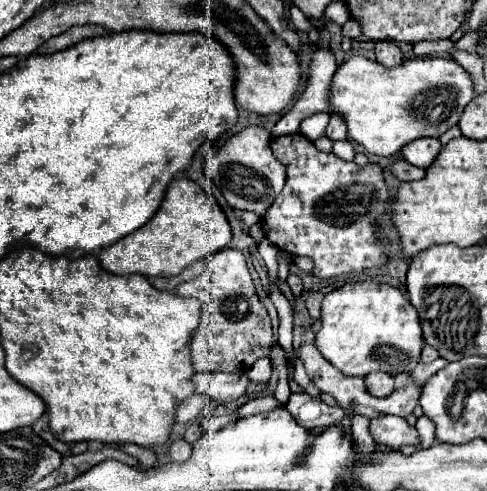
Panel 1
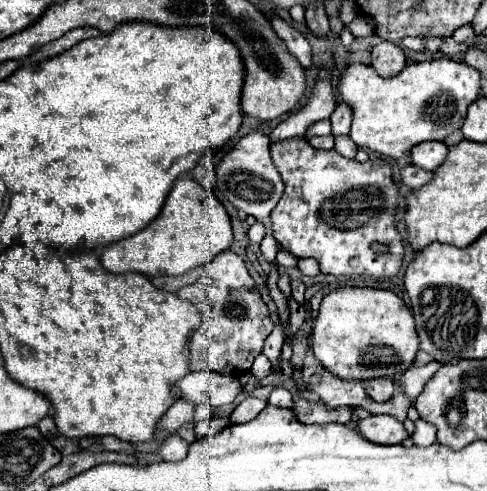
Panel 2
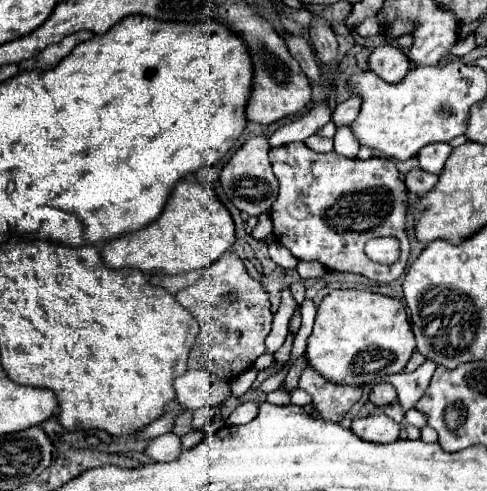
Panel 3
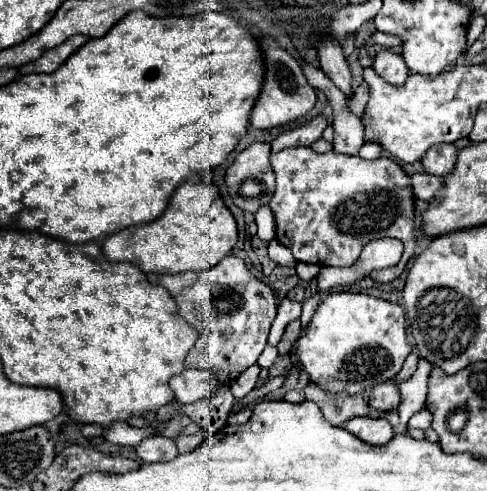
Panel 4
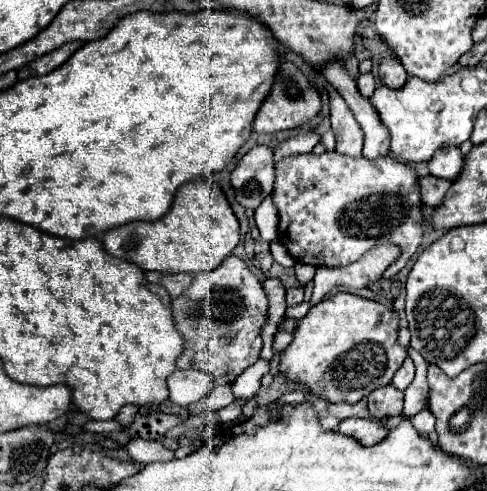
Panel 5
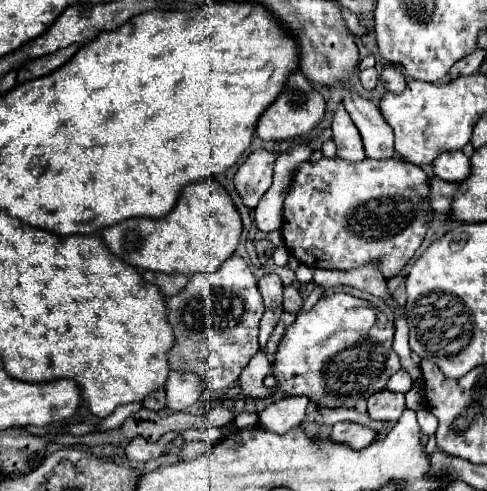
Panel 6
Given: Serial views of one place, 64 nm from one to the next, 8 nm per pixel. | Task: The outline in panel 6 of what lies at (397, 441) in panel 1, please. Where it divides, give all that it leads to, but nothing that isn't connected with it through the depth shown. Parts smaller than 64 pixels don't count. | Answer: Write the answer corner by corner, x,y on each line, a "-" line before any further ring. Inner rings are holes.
338,422
332,426
330,440
336,444
346,444
348,448
354,448
354,450
362,450
376,440
376,432
372,432
370,428
358,426
358,424

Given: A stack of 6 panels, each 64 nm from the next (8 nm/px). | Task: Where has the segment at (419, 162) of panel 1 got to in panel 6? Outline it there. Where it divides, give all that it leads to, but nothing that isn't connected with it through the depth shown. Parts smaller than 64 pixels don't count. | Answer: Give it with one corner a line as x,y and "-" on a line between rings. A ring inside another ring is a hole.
446,152
444,156
440,156
440,160
436,160
434,164
434,172
438,178
446,180
446,182
464,182
470,176
470,158
464,156
464,152

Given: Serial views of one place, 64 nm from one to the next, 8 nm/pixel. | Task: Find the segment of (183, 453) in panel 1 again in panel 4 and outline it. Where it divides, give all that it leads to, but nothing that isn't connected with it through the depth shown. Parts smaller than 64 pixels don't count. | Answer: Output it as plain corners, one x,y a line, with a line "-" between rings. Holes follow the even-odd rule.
150,436
144,438
138,446
136,446
136,454
142,462
168,462
174,460
178,450
172,438
164,438
164,436

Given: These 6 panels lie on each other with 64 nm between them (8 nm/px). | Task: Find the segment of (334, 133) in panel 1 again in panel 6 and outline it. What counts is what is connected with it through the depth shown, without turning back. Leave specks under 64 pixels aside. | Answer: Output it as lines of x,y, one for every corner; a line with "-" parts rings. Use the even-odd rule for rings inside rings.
376,68
360,70
360,82
362,82
362,86
364,86
364,88
372,90
372,88
378,84
378,80
380,80
380,74
378,74
378,70
376,70

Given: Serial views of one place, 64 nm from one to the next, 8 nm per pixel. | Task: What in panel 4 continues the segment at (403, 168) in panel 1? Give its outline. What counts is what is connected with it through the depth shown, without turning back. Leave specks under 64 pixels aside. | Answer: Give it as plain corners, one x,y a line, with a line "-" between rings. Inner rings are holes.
426,172
412,174
412,186
414,186
416,198
420,198
424,202
430,202
436,196
436,192
442,190
442,184
444,184
444,178
436,178

